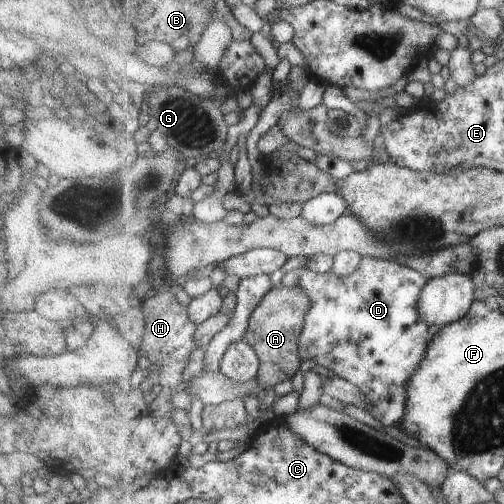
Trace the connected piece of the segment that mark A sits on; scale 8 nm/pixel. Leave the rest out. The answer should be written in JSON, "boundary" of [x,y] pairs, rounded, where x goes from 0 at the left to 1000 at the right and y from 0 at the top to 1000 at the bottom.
{"boundary":[[[550,565],[526,585],[518,603],[498,621],[484,675],[506,690],[506,698],[512,698],[518,726],[506,754],[520,776],[577,754],[593,738],[601,712],[591,675],[605,651],[605,635],[609,635],[609,619],[617,615],[617,603],[621,603],[617,589],[601,571],[589,565],[567,571]]]}

